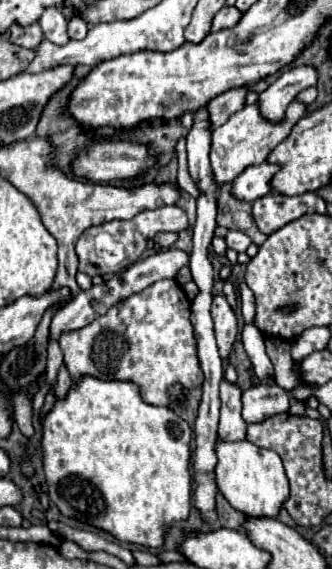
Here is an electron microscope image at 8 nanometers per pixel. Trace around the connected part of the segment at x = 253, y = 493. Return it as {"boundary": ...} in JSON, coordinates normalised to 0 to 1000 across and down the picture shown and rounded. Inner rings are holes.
{"boundary":[[[747,773],[651,777],[651,798],[651,851],[699,893],[753,910],[831,910],[873,868],[843,801],[825,791],[777,787]]]}

